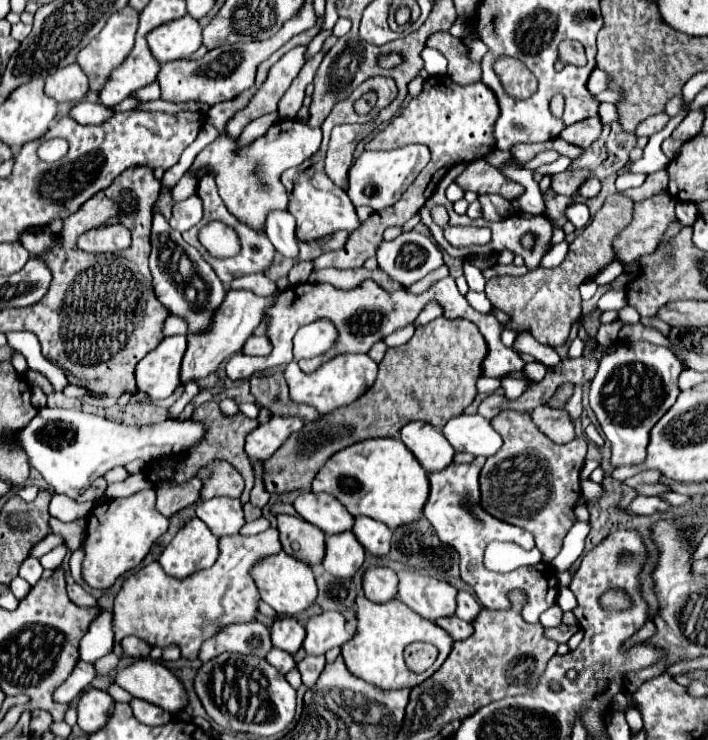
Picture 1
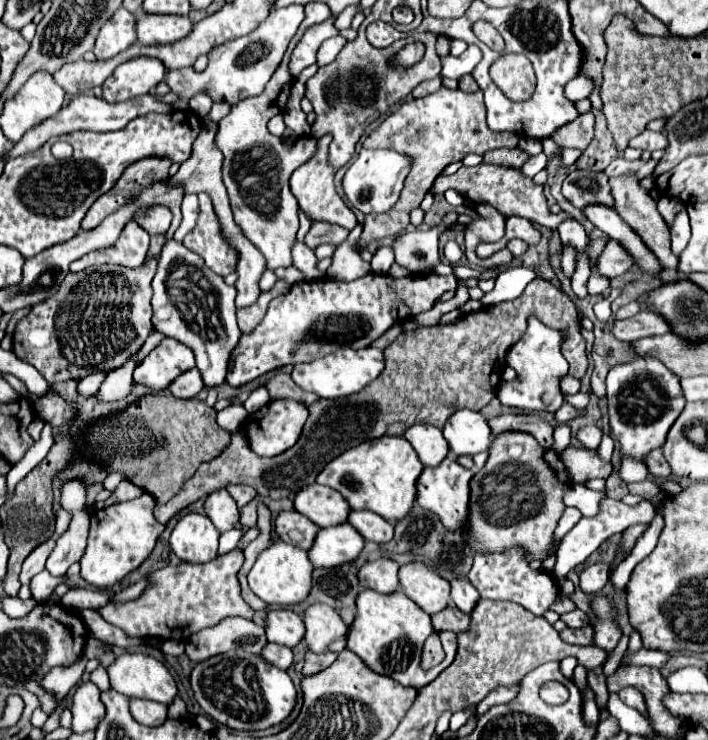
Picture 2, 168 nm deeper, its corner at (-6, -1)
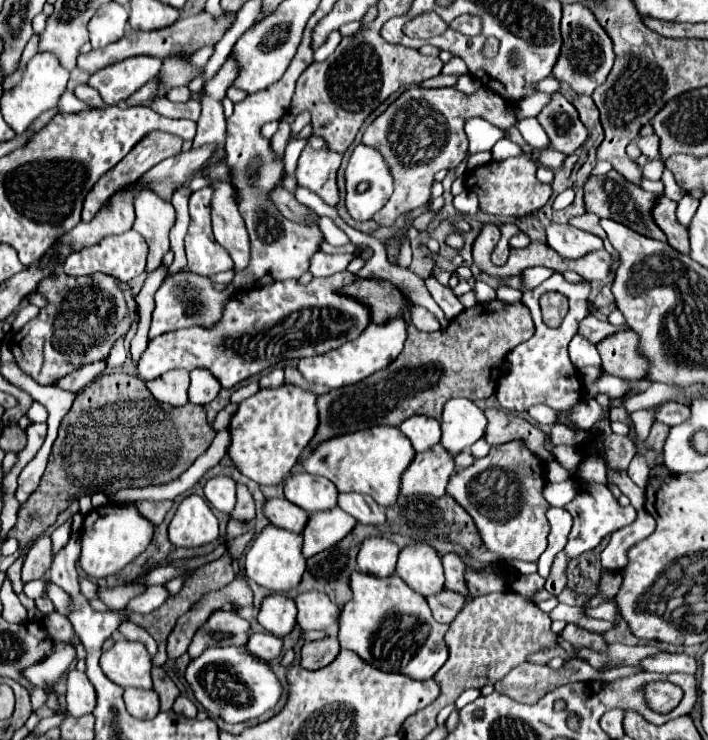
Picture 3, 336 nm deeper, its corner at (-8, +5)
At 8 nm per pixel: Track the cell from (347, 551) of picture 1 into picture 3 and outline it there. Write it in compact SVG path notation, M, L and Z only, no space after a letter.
M340 507L312 513L302 531L304 557L330 549L336 545L336 541L340 541L340 537L346 537L352 531L352 525L356 525L356 519L348 517L348 513L344 513Z

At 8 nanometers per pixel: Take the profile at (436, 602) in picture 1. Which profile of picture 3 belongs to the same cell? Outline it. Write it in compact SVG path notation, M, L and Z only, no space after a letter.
M424 543L406 545L398 555L396 575L400 575L416 593L428 597L444 587L442 561L436 549Z

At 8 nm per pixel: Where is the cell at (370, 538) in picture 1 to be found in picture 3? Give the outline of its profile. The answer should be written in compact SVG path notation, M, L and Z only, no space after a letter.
M340 493L338 495L338 507L350 513L356 521L364 525L380 525L386 521L384 509L372 501L370 495L360 495L360 493Z

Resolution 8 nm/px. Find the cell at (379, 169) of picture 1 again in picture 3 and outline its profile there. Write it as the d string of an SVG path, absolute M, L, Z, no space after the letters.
M356 145L348 167L346 167L346 211L356 221L368 221L376 211L380 211L392 195L392 175L388 173L388 165L372 147Z

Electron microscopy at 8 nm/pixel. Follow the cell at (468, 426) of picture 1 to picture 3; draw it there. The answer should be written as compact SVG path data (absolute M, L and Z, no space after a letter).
M450 399L444 405L440 429L442 429L440 445L450 455L458 455L470 449L470 445L484 435L486 415L470 399Z

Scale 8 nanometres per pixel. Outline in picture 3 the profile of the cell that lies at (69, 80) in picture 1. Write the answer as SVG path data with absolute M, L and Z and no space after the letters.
M206 11L194 15L194 17L186 17L186 19L178 19L174 25L168 25L164 29L154 29L154 31L134 31L134 29L128 29L126 35L104 47L104 49L92 49L90 53L86 55L80 55L78 57L78 67L84 69L86 73L96 73L98 69L106 67L106 65L112 65L112 63L118 63L122 59L128 59L128 57L136 57L136 55L152 55L152 57L158 57L158 59L164 59L172 53L194 53L206 45L214 45L220 41L220 37L224 35L224 31L230 27L230 23L234 21L234 15L224 15L222 19L214 19L212 15L208 15Z

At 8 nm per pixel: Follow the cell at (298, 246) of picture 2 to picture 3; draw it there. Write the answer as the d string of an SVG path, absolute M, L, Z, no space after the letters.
M318 251L318 253L312 257L310 273L312 273L314 277L330 277L330 275L336 275L336 273L344 271L352 259L354 259L352 253L328 255L328 253Z

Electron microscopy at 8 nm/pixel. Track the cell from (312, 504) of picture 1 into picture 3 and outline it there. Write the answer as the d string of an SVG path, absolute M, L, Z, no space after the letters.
M292 473L292 477L284 481L284 495L290 503L302 507L312 515L316 511L336 507L338 491L326 477L316 477L310 473Z

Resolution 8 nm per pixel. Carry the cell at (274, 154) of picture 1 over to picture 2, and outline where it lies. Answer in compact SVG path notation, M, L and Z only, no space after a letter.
M320 1L306 3L306 19L302 21L298 31L291 40L283 59L272 75L272 79L266 83L266 89L250 99L240 101L230 109L230 113L218 123L218 135L216 135L216 147L224 155L224 185L228 189L230 207L234 213L236 225L242 229L242 233L254 243L254 247L264 255L268 269L278 267L290 267L292 255L290 247L296 239L298 231L298 201L290 191L288 179L302 163L306 163L310 157L314 157L318 149L316 137L298 137L296 141L288 143L280 137L274 137L266 123L274 115L285 112L286 103L292 87L289 62L292 51L298 41L309 27L328 21L332 17L330 7Z

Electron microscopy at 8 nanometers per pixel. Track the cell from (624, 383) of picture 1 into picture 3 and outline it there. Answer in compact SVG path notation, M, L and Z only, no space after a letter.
M664 403L656 409L656 419L670 425L670 427L680 425L686 419L690 419L690 407L684 407L678 403Z

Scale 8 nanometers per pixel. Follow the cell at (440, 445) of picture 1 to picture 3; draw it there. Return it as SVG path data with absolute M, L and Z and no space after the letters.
M412 415L402 425L400 431L410 439L414 451L424 451L440 441L440 423L438 419L426 415Z

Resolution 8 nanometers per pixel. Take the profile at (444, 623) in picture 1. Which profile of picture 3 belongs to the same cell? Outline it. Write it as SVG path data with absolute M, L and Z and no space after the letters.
M442 589L440 593L428 597L428 603L432 607L432 613L434 613L436 621L450 625L456 619L456 615L462 611L466 601L464 601L462 593L456 593L456 591L450 591L450 589Z

